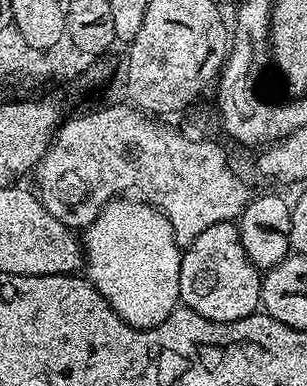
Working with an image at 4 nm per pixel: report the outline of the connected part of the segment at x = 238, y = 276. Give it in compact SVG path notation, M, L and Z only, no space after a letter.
M234 223L209 226L181 255L179 299L182 307L213 322L233 322L256 315L261 304L261 272L245 254L241 234Z

